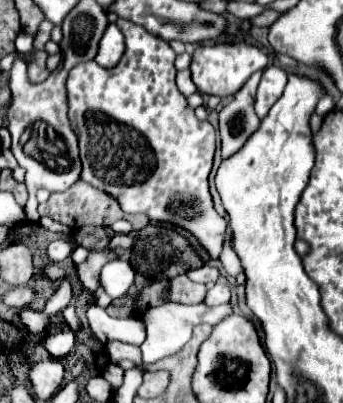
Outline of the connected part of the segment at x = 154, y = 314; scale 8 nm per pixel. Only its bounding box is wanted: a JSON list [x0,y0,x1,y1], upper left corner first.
[141,303,231,363]

